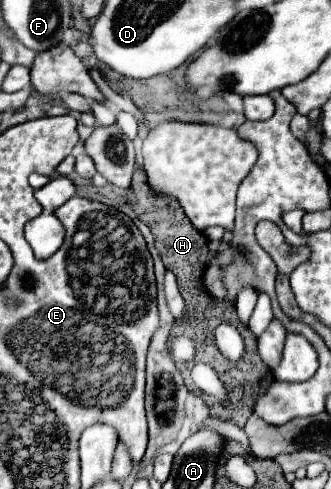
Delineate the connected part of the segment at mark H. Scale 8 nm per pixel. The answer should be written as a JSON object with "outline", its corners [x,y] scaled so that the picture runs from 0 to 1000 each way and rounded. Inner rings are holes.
{"outline":[[[408,348],[408,360],[402,360],[402,401],[396,401],[396,417],[414,434],[414,442],[456,466],[462,483],[468,483],[468,503],[492,528],[492,540],[505,552],[517,552],[529,564],[535,564],[535,577],[541,577],[541,593],[553,601],[553,613],[559,613],[559,646],[547,654],[529,658],[529,671],[517,679],[517,691],[523,687],[565,687],[583,695],[589,703],[589,732],[577,740],[547,740],[541,753],[559,761],[559,781],[565,781],[565,757],[589,744],[589,740],[613,740],[613,744],[637,744],[644,757],[662,765],[662,773],[680,781],[704,822],[692,822],[692,830],[668,830],[662,822],[650,822],[650,814],[637,810],[613,810],[613,818],[625,822],[625,830],[637,834],[637,847],[644,855],[668,855],[668,859],[698,859],[710,863],[722,875],[740,871],[746,855],[752,855],[752,843],[764,838],[764,814],[746,810],[734,802],[734,789],[722,789],[722,773],[752,773],[752,781],[764,785],[764,773],[782,773],[782,724],[776,724],[776,695],[770,687],[752,679],[752,671],[734,667],[734,695],[740,695],[740,728],[722,732],[722,740],[692,740],[668,720],[662,712],[650,708],[650,691],[644,691],[644,679],[650,671],[668,661],[689,661],[710,669],[719,669],[725,658],[716,646],[710,626],[704,622],[674,622],[650,609],[637,609],[619,589],[613,589],[613,552],[625,544],[625,536],[637,532],[637,511],[625,507],[625,487],[613,474],[601,474],[559,442],[559,434],[547,429],[547,421],[517,409],[517,405],[486,405],[486,401],[468,401],[438,368],[438,356],[426,348]]]}

